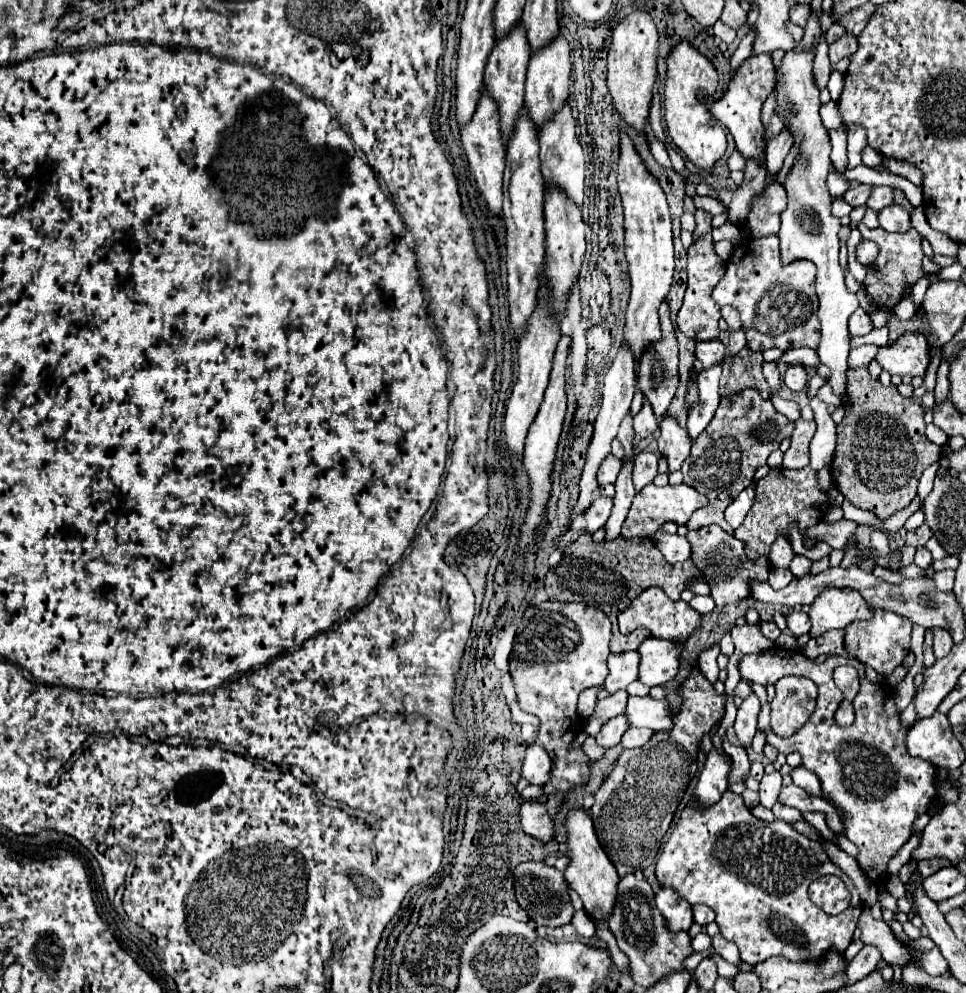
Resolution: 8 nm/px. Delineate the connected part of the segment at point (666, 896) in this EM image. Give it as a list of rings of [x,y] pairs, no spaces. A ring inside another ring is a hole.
[[[660,889],[656,895],[656,905],[672,933],[688,931],[692,927],[692,905],[684,903],[684,899],[680,899],[674,891]]]

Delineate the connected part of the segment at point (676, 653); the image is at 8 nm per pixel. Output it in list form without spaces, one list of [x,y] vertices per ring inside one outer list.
[[[650,637],[640,645],[640,681],[648,687],[664,685],[666,681],[674,679],[680,667],[680,653],[682,647],[666,641]]]

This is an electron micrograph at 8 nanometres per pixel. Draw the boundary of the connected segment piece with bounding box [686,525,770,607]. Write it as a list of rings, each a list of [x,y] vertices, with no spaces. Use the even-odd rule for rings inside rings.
[[[706,525],[696,531],[688,531],[686,537],[692,543],[692,561],[696,563],[696,567],[704,571],[704,581],[712,589],[712,599],[716,607],[724,607],[728,603],[736,603],[750,597],[748,579],[768,581],[768,575],[770,575],[768,559],[758,559],[756,563],[748,561],[748,557],[744,555],[744,545],[738,539],[732,539],[732,535],[724,531],[720,525]],[[728,561],[732,561],[730,567],[728,567]]]

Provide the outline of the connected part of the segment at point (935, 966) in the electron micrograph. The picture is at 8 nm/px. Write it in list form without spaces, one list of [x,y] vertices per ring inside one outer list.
[[[936,947],[922,955],[922,965],[924,965],[924,971],[930,975],[948,975],[946,959],[940,955],[940,951],[936,951]]]

